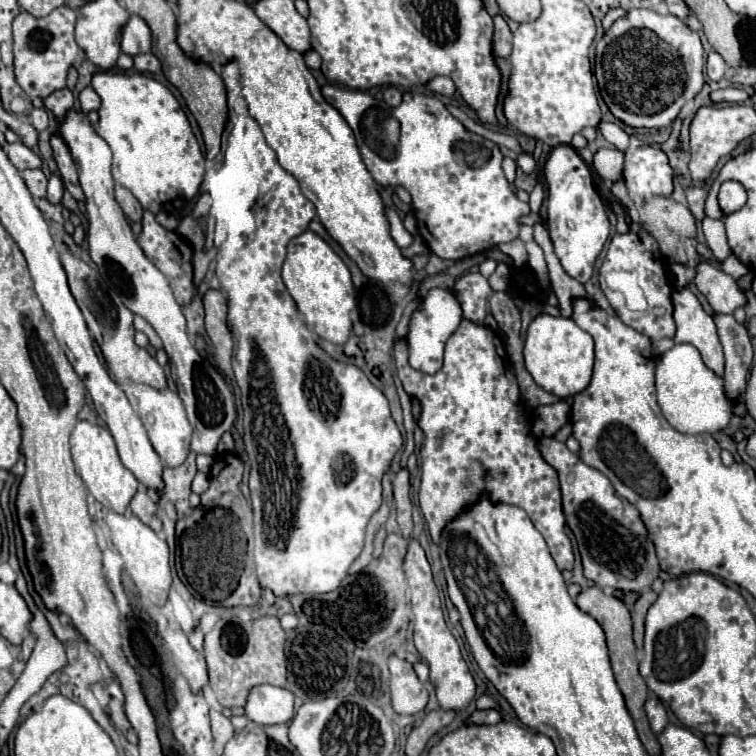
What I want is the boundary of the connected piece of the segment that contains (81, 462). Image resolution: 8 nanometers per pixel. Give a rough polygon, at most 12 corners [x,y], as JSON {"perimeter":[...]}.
{"perimeter":[[78,421],[72,459],[104,507],[126,513],[140,489],[110,431]]}

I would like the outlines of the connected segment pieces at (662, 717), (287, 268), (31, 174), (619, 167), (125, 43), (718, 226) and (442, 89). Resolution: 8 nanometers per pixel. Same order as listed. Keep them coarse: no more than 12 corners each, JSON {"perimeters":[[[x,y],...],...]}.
{"perimeters":[[[656,697],[646,701],[646,715],[656,735],[668,725],[666,709]],[[312,231],[288,243],[282,281],[306,325],[346,343],[356,293]],[[26,169],[24,183],[34,199],[46,195],[42,169]],[[600,149],[594,167],[602,179],[616,183],[624,173],[624,153]],[[132,15],[122,33],[122,53],[148,53],[152,35]],[[704,217],[702,230],[714,257],[732,254],[722,221]],[[434,77],[426,85],[432,93],[452,95],[456,91],[450,77]]]}

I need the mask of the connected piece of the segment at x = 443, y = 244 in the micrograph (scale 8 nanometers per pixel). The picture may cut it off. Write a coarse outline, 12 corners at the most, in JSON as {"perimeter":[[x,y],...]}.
{"perimeter":[[368,93],[322,95],[418,233],[456,261],[518,237],[530,209],[500,147],[432,95],[406,93],[374,135]]}

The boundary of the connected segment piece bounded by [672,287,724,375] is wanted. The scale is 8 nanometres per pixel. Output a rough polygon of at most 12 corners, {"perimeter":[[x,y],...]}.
{"perimeter":[[690,289],[672,291],[676,343],[724,373],[714,319]]}

